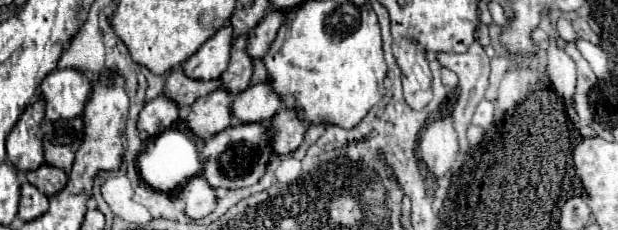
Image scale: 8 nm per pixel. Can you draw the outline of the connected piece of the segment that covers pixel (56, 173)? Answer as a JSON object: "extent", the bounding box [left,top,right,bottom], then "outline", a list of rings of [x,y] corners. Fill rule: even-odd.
{"extent":[26,165,68,197],"outline":[[[42,165],[36,171],[26,173],[26,179],[28,179],[30,185],[40,189],[46,197],[52,197],[52,195],[60,193],[66,187],[68,175],[62,173],[60,169],[54,169],[52,165]]]}

